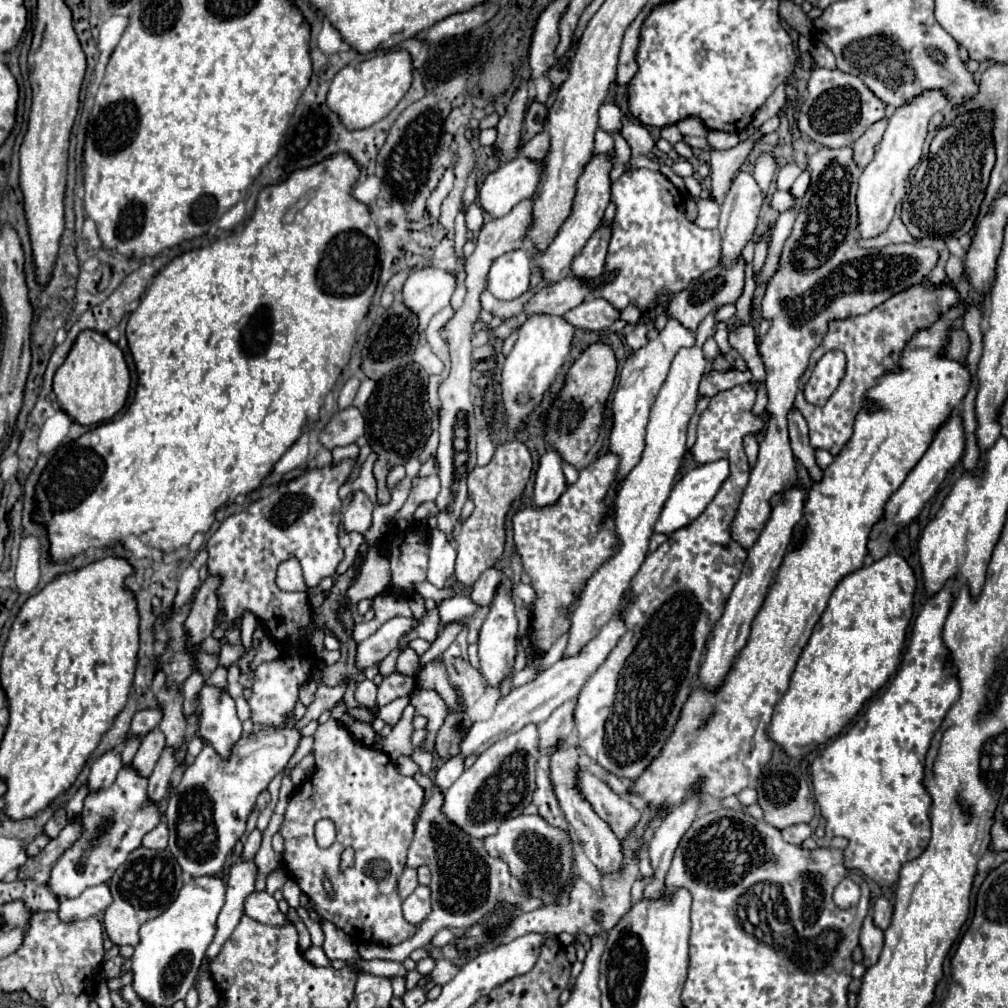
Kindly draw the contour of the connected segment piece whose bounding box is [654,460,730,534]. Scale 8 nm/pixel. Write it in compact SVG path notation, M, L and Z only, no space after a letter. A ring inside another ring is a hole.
M716 460L716 462L710 462L710 464L704 464L704 466L698 466L694 470L690 470L688 474L684 474L672 488L672 494L670 498L666 500L656 524L654 524L654 532L660 532L660 534L672 534L680 528L684 528L686 524L690 524L694 518L698 518L704 508L710 504L710 500L716 496L716 492L720 490L722 482L728 478L728 462L726 460Z

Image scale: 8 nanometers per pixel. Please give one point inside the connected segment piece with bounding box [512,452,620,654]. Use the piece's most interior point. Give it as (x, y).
(561, 545)

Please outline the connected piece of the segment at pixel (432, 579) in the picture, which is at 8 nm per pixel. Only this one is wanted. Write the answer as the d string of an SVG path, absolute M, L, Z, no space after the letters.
M440 528L432 530L430 536L430 566L428 566L428 582L443 589L446 581L455 569L456 546L448 540L446 532Z

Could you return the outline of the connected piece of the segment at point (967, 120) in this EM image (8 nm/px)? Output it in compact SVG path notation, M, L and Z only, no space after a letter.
M968 110L954 118L952 124L938 130L934 140L930 142L930 152L926 158L920 160L914 178L910 182L908 196L902 200L902 222L908 228L908 232L916 238L960 238L968 234L978 218L980 204L984 200L984 192L988 186L990 172L996 164L996 146L994 146L994 114L986 110Z

